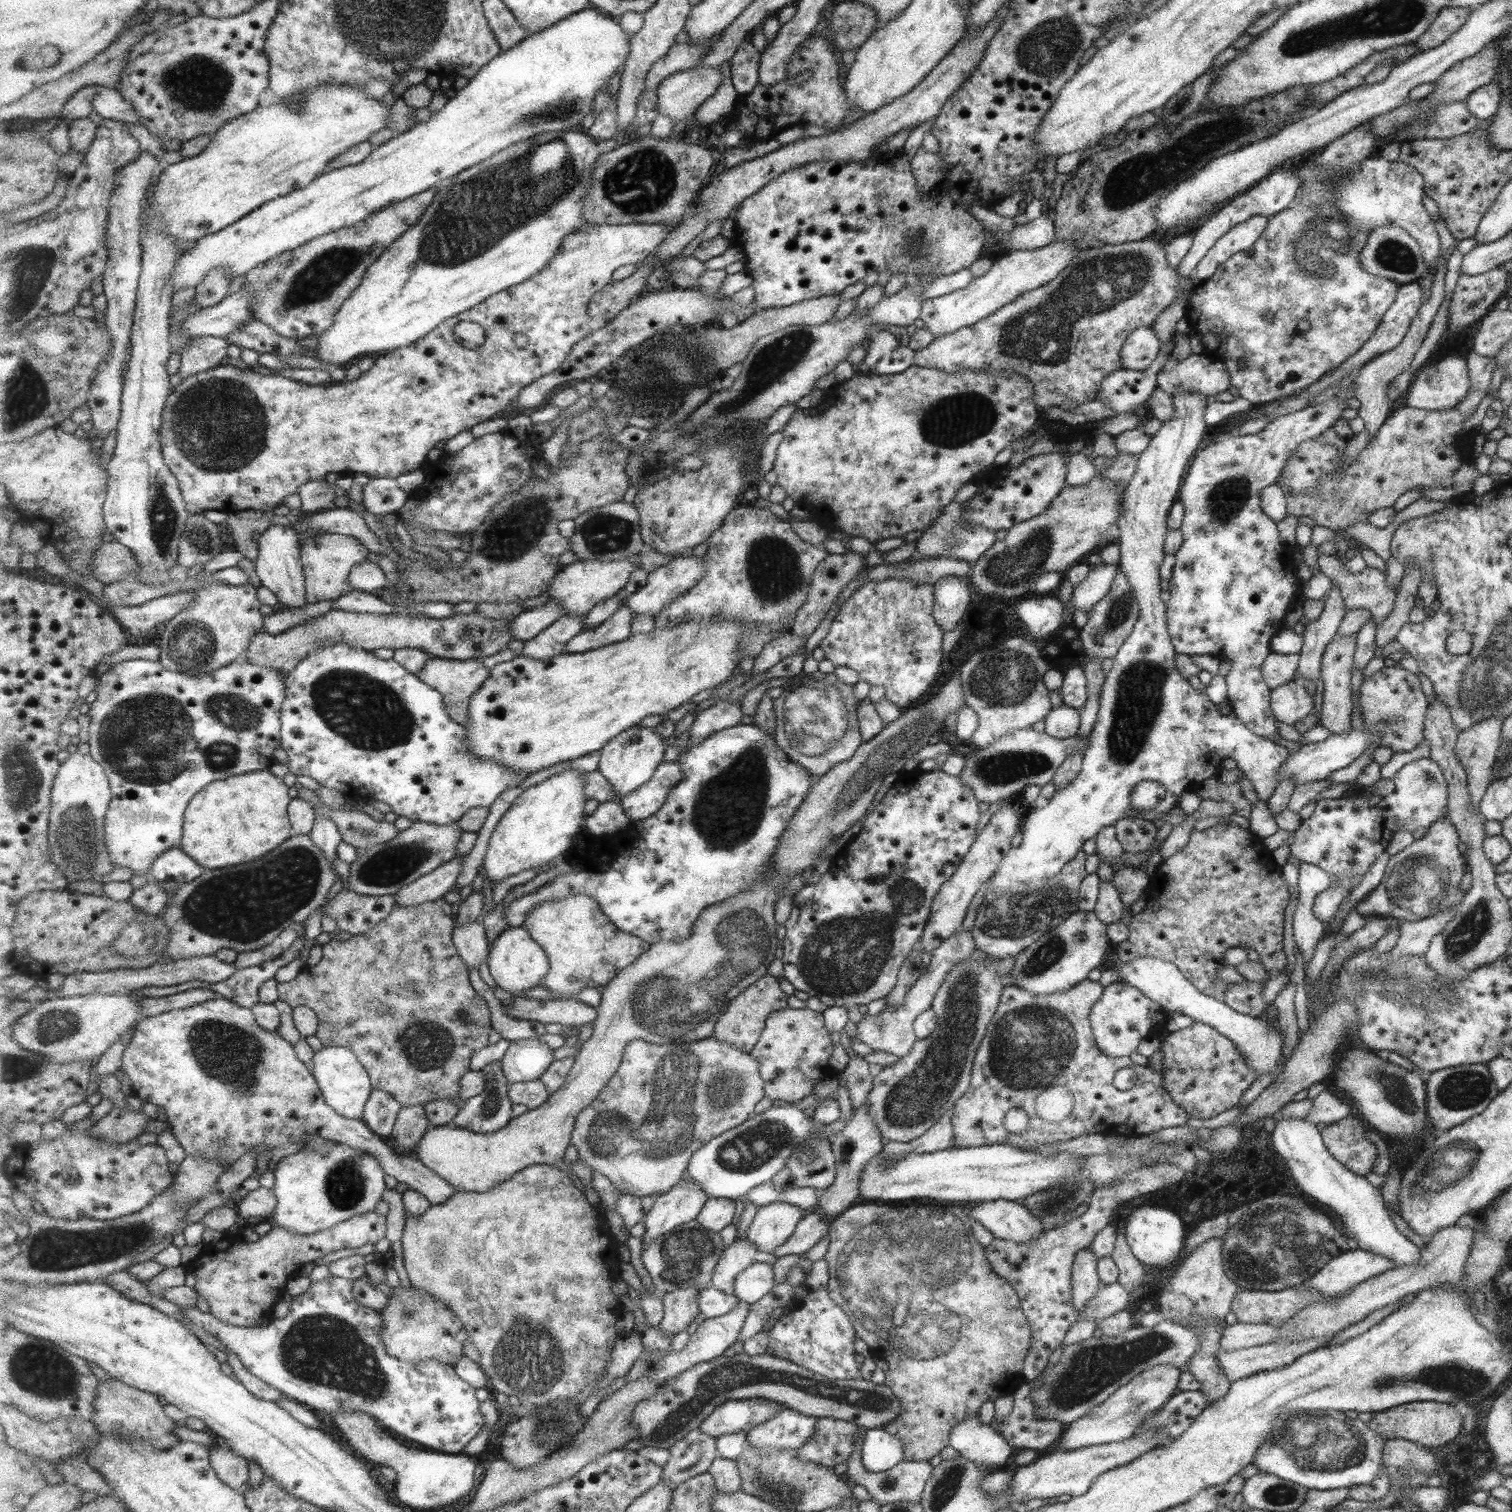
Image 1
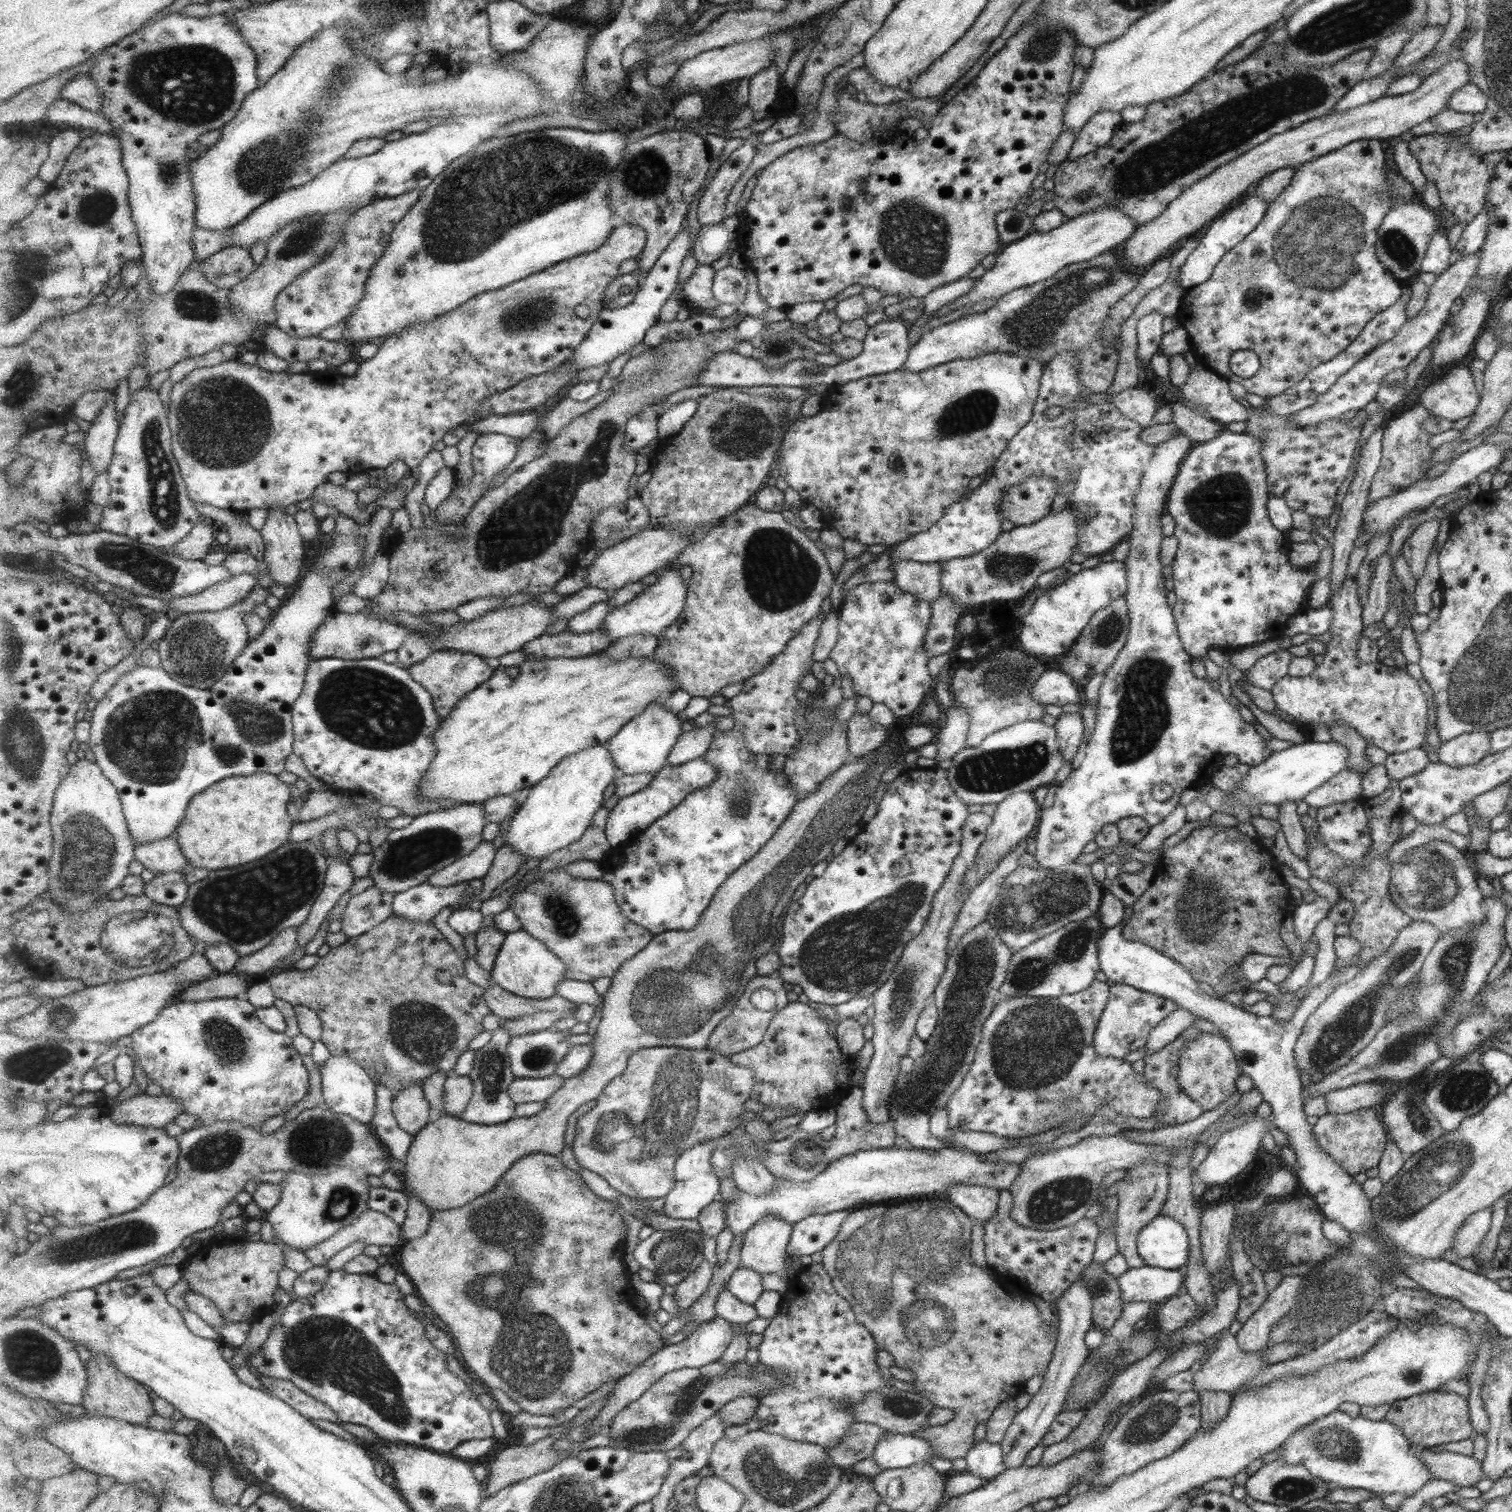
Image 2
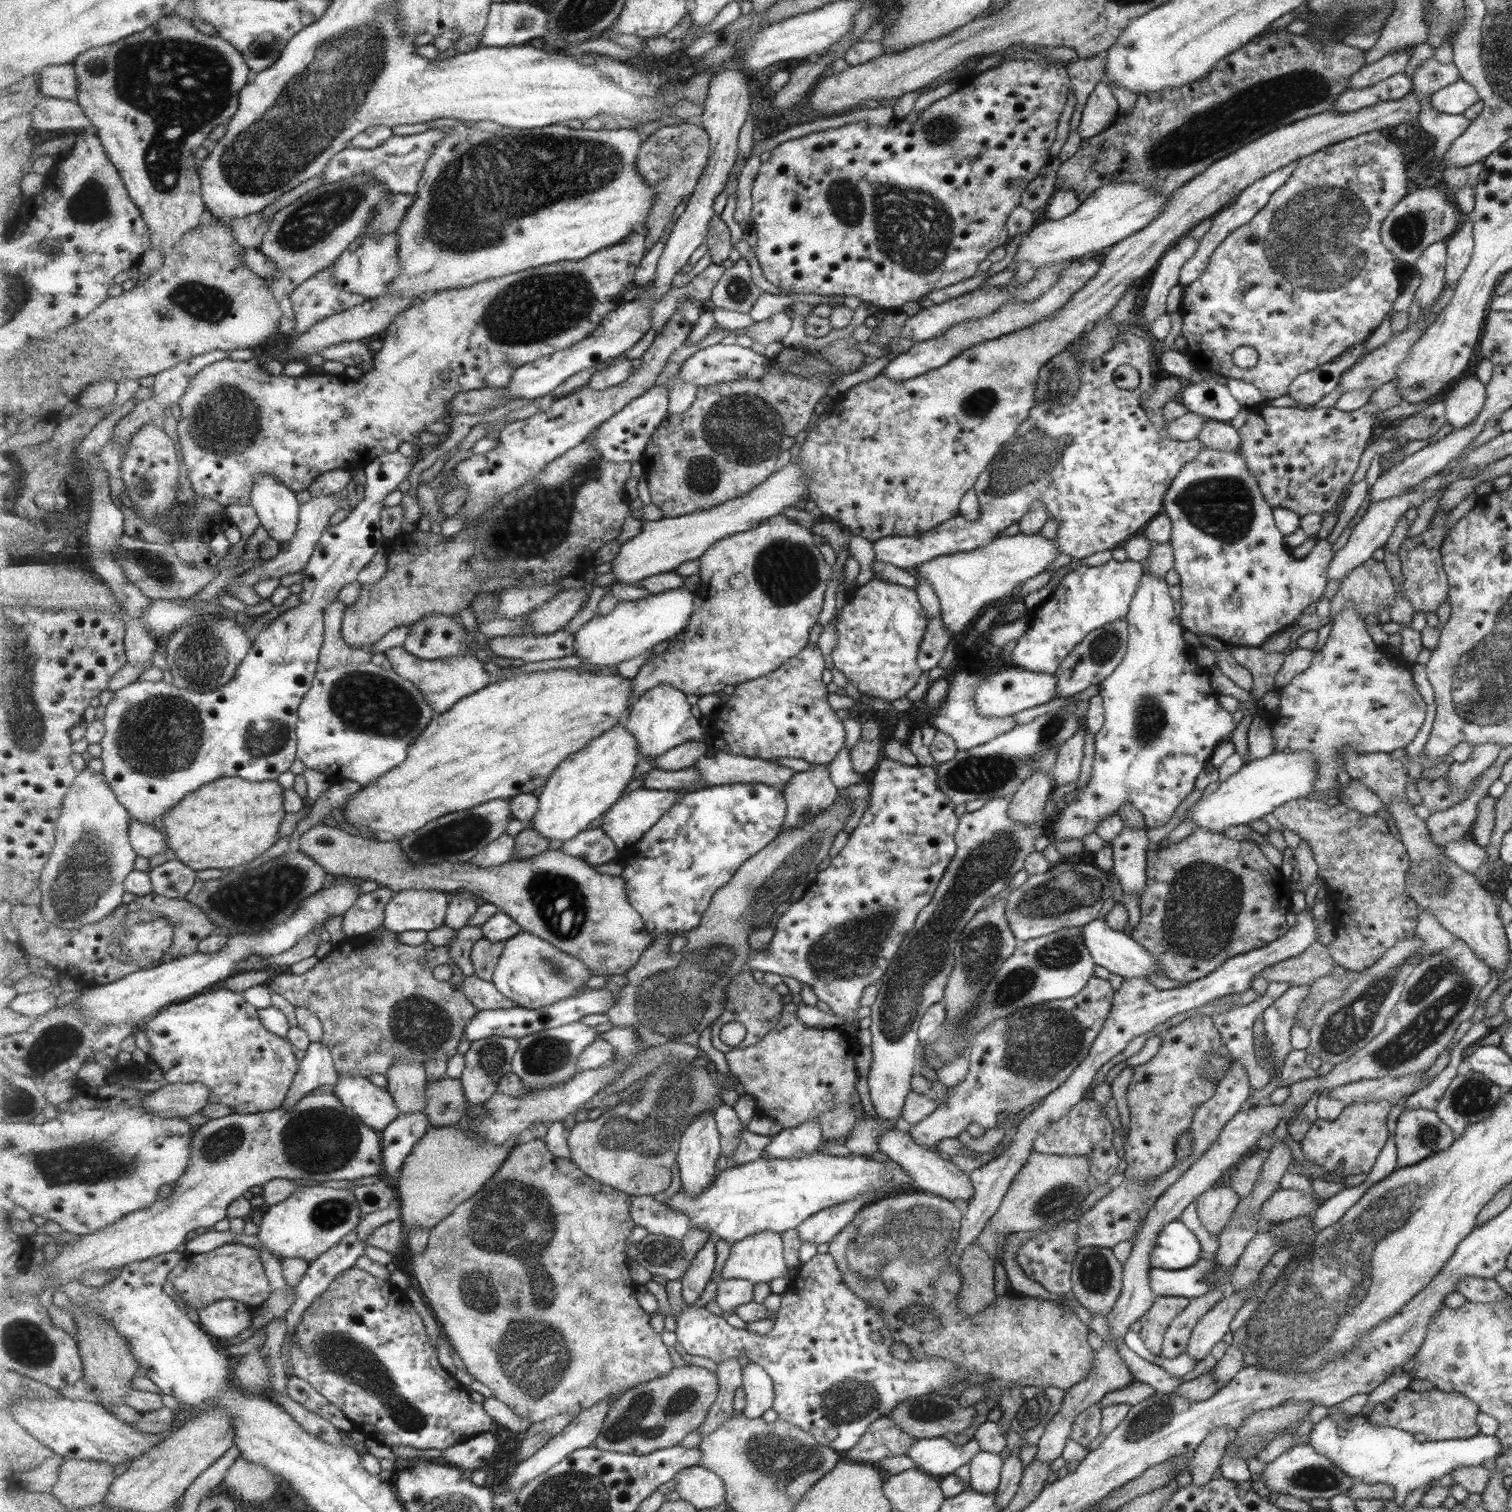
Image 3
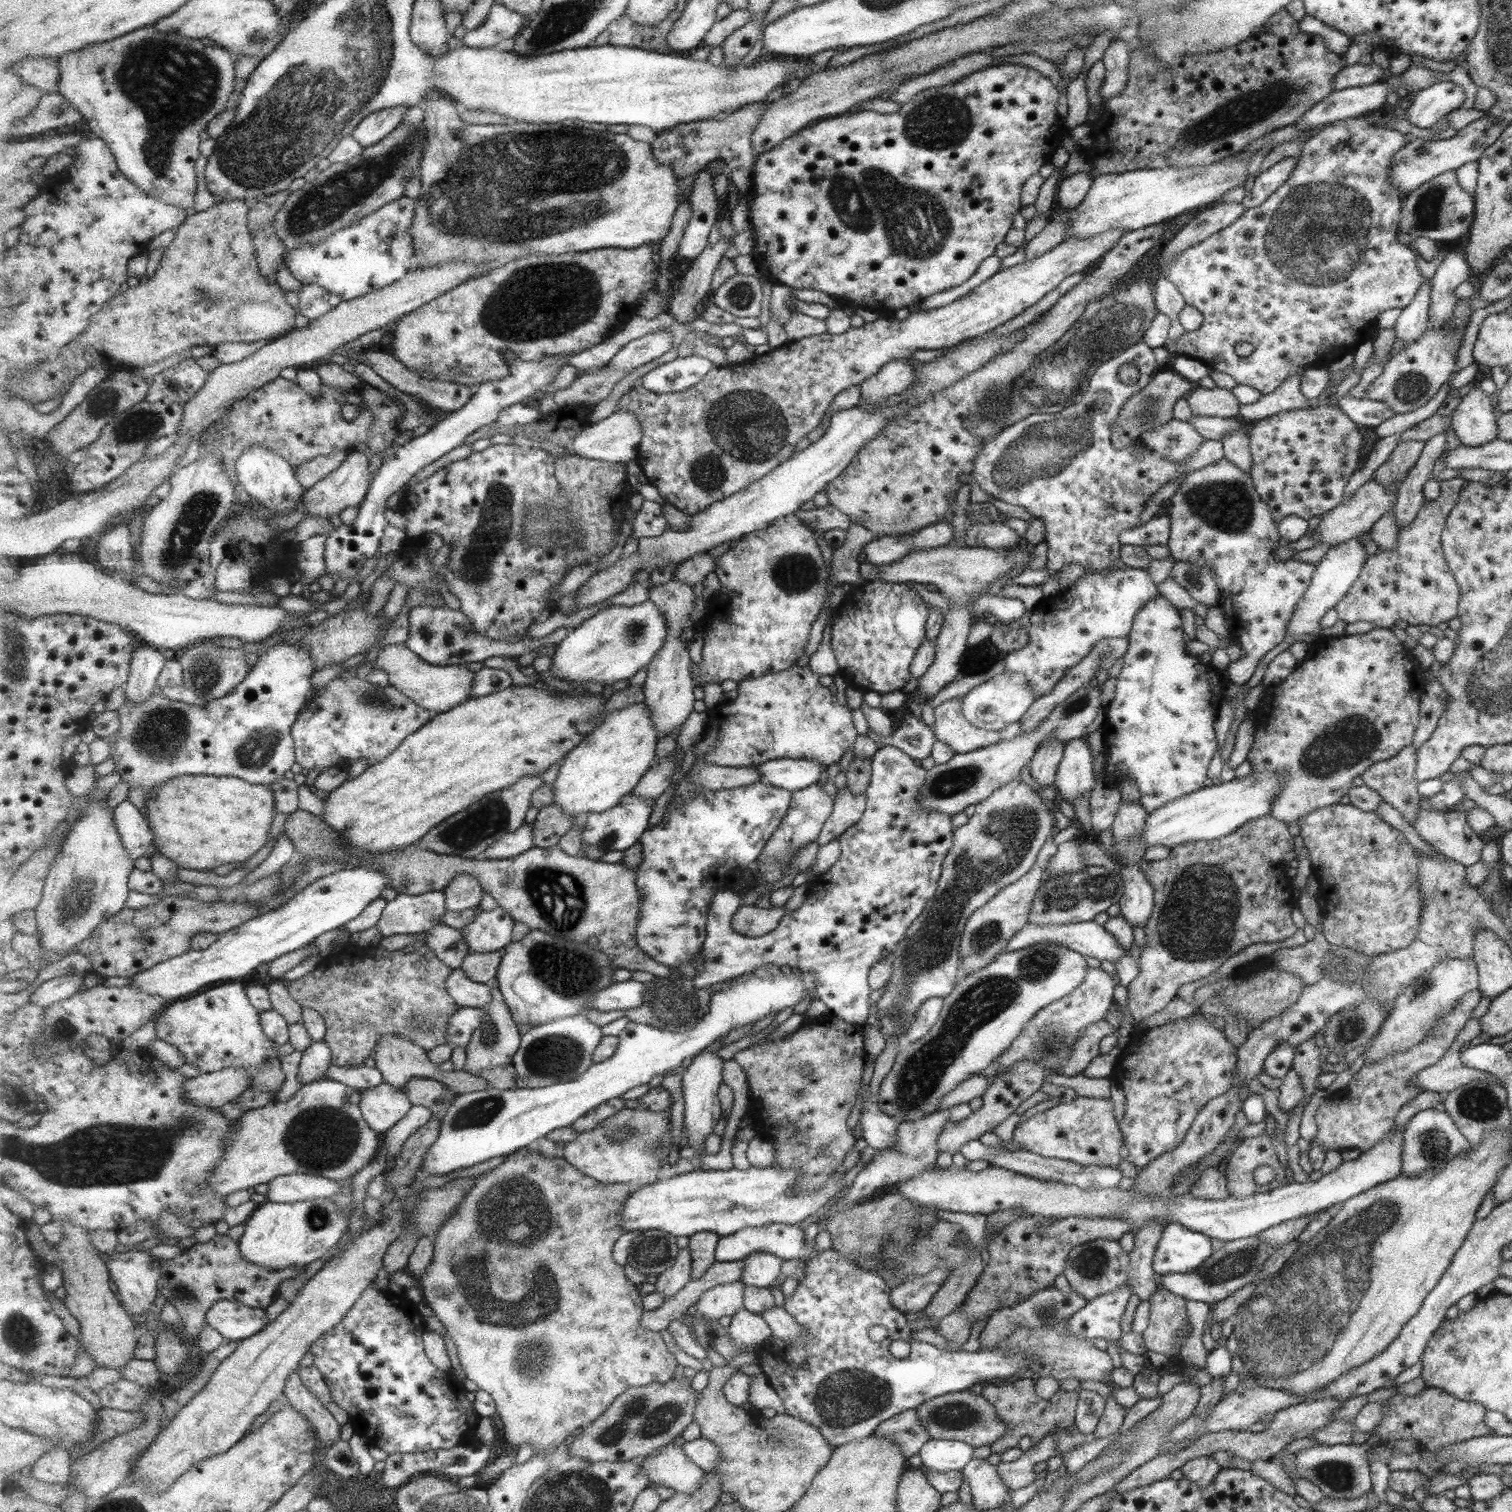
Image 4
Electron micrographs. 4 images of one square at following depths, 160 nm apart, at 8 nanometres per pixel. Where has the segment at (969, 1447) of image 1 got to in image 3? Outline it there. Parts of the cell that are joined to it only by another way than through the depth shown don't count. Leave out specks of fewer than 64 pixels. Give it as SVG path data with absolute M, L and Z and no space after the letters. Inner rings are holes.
M980 1450L970 1458L968 1464L968 1488L981 1491L983 1494L996 1490L1000 1481L1000 1468L1002 1467L999 1453Z

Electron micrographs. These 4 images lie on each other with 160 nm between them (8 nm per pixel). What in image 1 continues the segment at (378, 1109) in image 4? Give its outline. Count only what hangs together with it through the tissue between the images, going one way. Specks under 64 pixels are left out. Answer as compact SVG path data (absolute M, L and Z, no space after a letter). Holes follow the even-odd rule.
M323 1046L314 1055L313 1075L321 1091L324 1092L326 1102L337 1114L345 1115L345 1118L362 1119L365 1106L373 1092L372 1079L364 1068L364 1063L357 1059L357 1055L346 1046Z

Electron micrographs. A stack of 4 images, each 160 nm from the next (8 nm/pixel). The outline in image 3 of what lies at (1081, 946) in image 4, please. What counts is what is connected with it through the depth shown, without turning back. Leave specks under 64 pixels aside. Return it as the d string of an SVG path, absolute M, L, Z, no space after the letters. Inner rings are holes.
M1103 918L1088 922L1082 927L1084 945L1089 954L1096 959L1097 966L1105 968L1111 974L1117 974L1121 978L1143 978L1149 974L1158 974L1158 960L1141 946L1131 936L1125 935L1123 931L1113 930Z

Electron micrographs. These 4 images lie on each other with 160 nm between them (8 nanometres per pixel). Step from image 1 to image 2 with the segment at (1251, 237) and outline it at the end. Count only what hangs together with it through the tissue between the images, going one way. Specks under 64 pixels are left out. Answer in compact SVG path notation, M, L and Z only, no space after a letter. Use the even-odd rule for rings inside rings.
M1249 194L1247 197L1243 197L1235 207L1227 209L1213 219L1203 232L1203 237L1198 240L1198 244L1193 252L1187 256L1185 262L1179 268L1177 280L1179 280L1182 288L1188 290L1191 287L1203 284L1211 276L1214 266L1219 262L1219 259L1247 237L1247 234L1260 223L1266 210L1267 202Z

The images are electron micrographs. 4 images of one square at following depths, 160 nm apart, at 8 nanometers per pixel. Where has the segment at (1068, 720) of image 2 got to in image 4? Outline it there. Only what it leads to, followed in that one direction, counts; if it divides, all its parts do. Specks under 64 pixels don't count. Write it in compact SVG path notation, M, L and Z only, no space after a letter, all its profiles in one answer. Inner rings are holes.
M1084 738L1073 739L1064 744L1064 750L1057 766L1055 784L1059 800L1070 804L1093 786L1092 757Z

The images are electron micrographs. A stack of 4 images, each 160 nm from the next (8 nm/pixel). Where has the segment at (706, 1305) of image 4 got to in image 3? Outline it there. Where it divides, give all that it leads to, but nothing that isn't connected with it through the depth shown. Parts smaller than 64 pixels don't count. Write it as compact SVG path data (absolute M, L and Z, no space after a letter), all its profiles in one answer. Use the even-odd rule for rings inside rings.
M720 1278L717 1286L715 1302L722 1310L732 1313L738 1306L749 1304L756 1297L756 1284L747 1279Z

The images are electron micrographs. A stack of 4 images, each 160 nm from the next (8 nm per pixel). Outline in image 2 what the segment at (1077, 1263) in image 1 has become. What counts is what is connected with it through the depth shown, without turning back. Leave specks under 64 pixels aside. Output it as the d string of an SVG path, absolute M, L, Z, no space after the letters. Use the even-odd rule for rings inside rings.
M1081 1276L1058 1297L1056 1307L1058 1308L1058 1326L1055 1332L1056 1346L1052 1352L1052 1358L1047 1364L1047 1370L1042 1374L1041 1385L1027 1405L1020 1411L1016 1411L1009 1428L999 1442L1006 1468L1022 1466L1025 1455L1034 1446L1040 1444L1046 1428L1049 1428L1055 1416L1062 1411L1068 1388L1076 1378L1076 1374L1088 1354L1083 1336L1092 1327L1092 1300L1090 1290L1082 1281Z

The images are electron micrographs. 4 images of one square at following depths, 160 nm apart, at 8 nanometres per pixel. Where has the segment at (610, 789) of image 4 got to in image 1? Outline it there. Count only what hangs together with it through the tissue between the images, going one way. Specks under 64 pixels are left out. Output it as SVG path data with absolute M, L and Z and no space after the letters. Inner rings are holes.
M568 766L549 780L530 786L515 800L495 827L485 853L484 874L488 876L491 888L504 878L545 867L557 858L571 856L571 840L585 826L587 818L583 814L585 802L589 799L584 795L585 773Z

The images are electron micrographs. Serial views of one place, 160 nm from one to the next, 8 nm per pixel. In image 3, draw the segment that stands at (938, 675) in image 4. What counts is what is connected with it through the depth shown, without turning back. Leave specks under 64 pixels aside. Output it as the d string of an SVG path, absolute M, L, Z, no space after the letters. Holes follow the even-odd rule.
M1017 533L1013 536L1003 535L983 546L969 552L946 554L933 558L932 561L917 565L909 570L917 574L919 580L925 580L933 588L940 603L940 618L953 636L959 634L965 626L974 623L979 610L989 606L989 602L1009 597L1011 592L1021 587L1029 578L1047 571L1058 555L1057 545L1053 539L1047 539L1039 533Z

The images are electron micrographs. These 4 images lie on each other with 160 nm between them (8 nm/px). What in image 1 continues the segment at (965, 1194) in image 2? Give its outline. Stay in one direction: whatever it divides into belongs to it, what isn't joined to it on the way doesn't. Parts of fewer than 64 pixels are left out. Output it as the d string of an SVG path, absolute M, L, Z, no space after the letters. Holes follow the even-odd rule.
M981 1201L969 1210L969 1218L980 1222L994 1238L1011 1242L1028 1242L1044 1232L1044 1226L1033 1218L1019 1201Z

